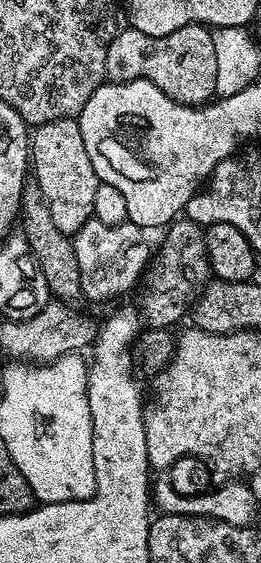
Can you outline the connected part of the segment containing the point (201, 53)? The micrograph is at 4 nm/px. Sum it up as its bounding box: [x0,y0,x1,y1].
[106,25,217,106]

